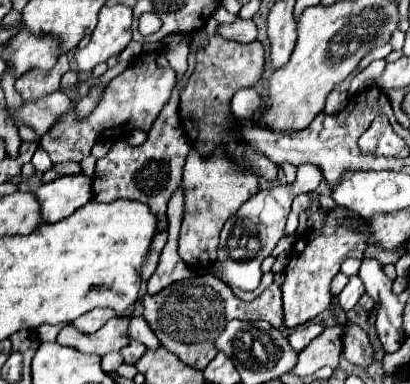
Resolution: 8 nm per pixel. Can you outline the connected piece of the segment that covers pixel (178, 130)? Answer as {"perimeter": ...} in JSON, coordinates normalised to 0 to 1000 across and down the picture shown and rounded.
{"perimeter":[[[415,112],[405,122],[405,154],[424,185],[434,185],[434,221],[410,263],[410,273],[395,284],[390,305],[361,341],[361,362],[351,378],[317,383],[307,367],[288,367],[273,378],[259,409],[239,414],[234,451],[229,451],[229,523],[239,529],[268,529],[283,518],[317,518],[341,523],[366,539],[366,549],[385,565],[385,602],[400,602],[410,591],[405,570],[405,534],[420,513],[420,503],[439,487],[444,471],[444,435],[454,419],[454,404],[463,393],[463,367],[444,336],[444,315],[434,305],[434,237],[449,211],[454,190],[454,154],[459,154],[459,117],[449,112]]]}

